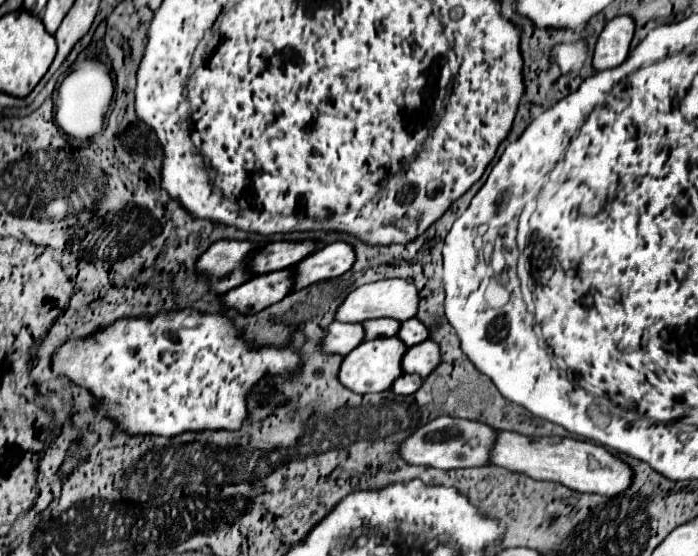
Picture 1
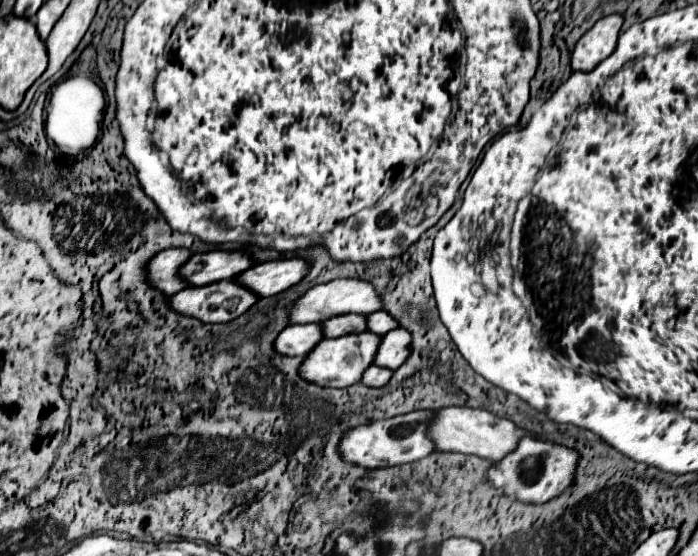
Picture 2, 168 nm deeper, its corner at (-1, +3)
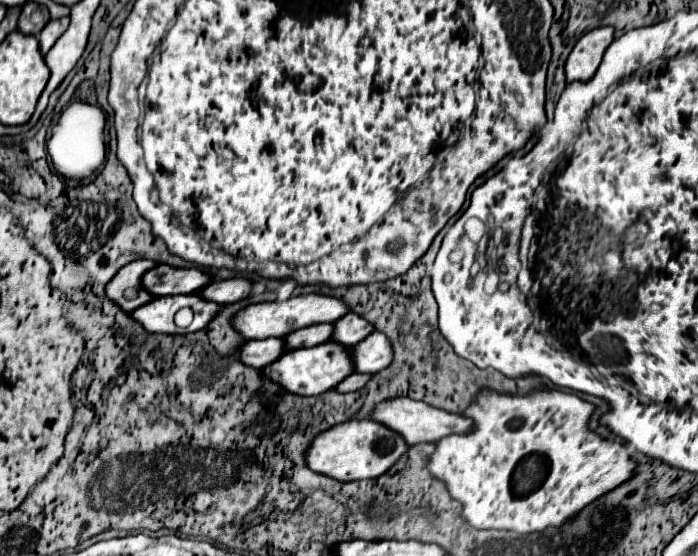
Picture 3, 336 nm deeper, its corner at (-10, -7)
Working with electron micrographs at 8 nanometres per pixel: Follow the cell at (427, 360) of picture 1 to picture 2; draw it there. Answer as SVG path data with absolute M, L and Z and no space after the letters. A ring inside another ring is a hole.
M396 329L386 333L378 349L374 365L380 365L392 371L398 369L398 365L402 365L406 357L410 357L410 341L412 341L412 335L406 329Z

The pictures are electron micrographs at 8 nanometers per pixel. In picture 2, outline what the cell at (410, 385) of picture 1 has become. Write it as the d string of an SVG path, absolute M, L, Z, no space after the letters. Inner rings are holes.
M370 365L370 369L366 369L362 381L364 381L364 385L370 385L370 387L384 387L384 385L390 383L392 375L394 373L390 369L382 369L378 365Z

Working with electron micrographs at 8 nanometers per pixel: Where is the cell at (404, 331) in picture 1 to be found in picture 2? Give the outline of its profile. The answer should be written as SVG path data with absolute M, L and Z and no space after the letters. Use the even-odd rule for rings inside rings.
M378 311L378 313L368 315L368 331L382 335L382 333L388 333L390 329L400 329L400 323L394 321L394 317L390 317L390 313Z

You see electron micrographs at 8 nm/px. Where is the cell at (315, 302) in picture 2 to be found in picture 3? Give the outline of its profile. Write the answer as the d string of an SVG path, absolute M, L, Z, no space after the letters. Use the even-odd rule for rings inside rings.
M311 293L305 297L303 295L289 297L287 301L263 301L263 303L247 305L239 313L235 313L235 317L231 319L231 325L239 335L245 335L245 339L267 339L267 337L283 337L291 331L297 331L301 327L315 325L315 323L333 323L345 313L349 313L349 309L341 299Z

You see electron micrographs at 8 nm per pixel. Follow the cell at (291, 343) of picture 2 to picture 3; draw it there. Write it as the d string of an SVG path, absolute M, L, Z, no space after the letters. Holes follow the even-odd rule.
M277 337L247 341L239 347L241 363L247 363L249 367L255 367L255 369L273 363L281 353L283 353L283 339L277 339Z

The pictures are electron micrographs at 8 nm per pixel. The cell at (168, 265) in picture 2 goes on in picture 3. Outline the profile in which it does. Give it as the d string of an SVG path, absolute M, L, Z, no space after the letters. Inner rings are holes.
M137 259L123 265L115 273L115 277L107 283L107 299L111 299L115 305L119 305L127 313L149 303L153 295L149 295L141 287L141 275L153 267L155 263L149 259Z

